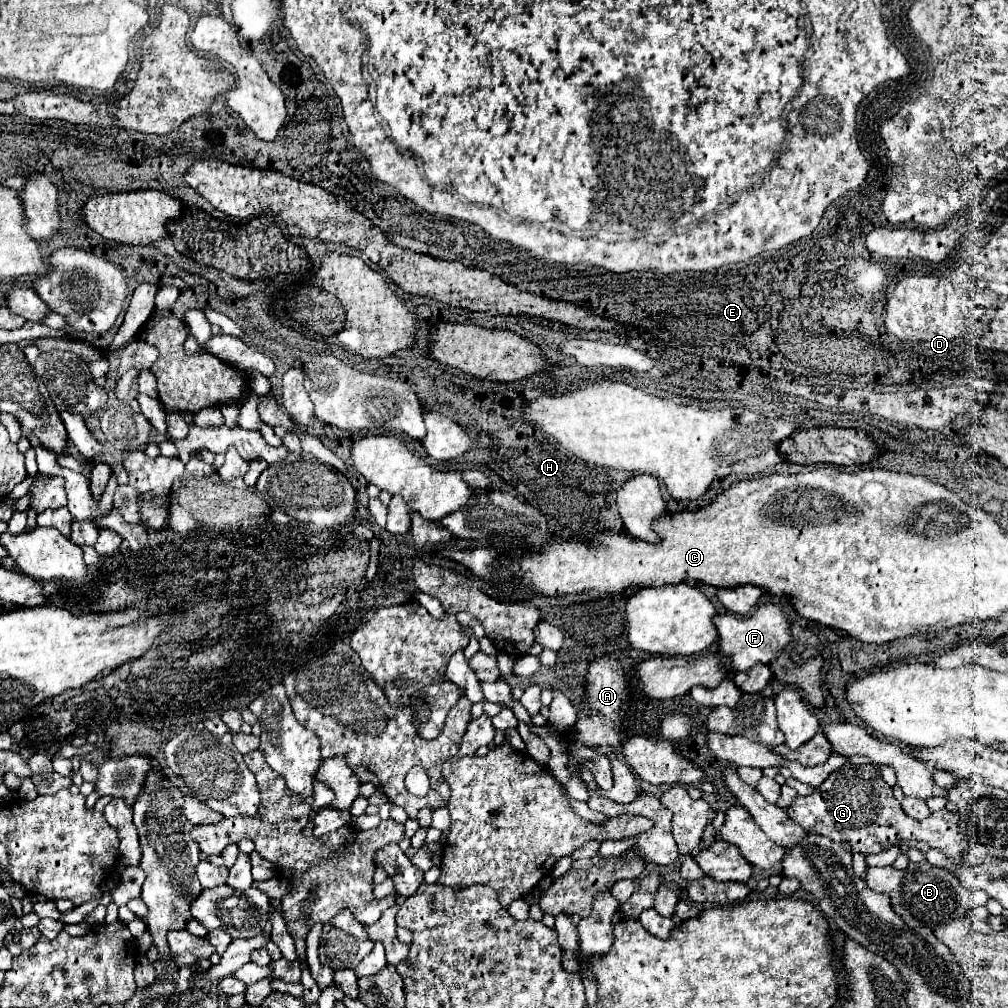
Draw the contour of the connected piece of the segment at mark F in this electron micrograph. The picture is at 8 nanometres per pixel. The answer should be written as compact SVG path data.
M773 603L757 607L757 611L751 617L739 617L727 613L727 615L717 615L713 623L719 633L719 647L717 647L719 661L725 663L725 659L731 659L731 671L745 671L755 663L767 665L789 643L791 637L789 619L783 615L781 607Z

